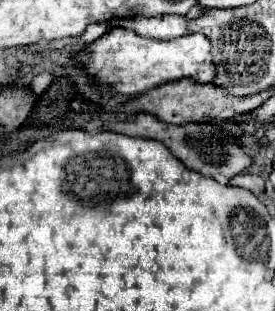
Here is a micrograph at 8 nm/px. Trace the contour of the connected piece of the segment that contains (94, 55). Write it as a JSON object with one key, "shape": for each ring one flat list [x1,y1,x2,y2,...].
{"shape":[[112,28,96,42,88,44,76,58,88,70,90,76,108,84,118,94,138,96,166,82,176,82,180,78,194,78,198,82,212,82,216,78,212,64,212,42,204,34,188,34,174,40,144,38,134,30]]}

